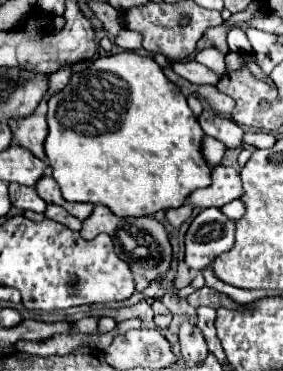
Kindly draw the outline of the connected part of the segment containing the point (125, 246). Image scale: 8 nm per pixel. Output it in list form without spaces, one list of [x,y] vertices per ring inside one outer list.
[[[97,205],[93,209],[93,213],[83,221],[83,229],[79,233],[81,233],[83,239],[95,239],[99,233],[111,235],[113,245],[117,247],[117,253],[133,269],[137,291],[145,289],[149,285],[149,281],[161,279],[163,273],[171,265],[171,245],[169,245],[169,239],[167,239],[167,231],[153,217],[127,217],[127,219],[121,219],[115,213],[111,213],[109,209],[105,209],[105,205]]]

